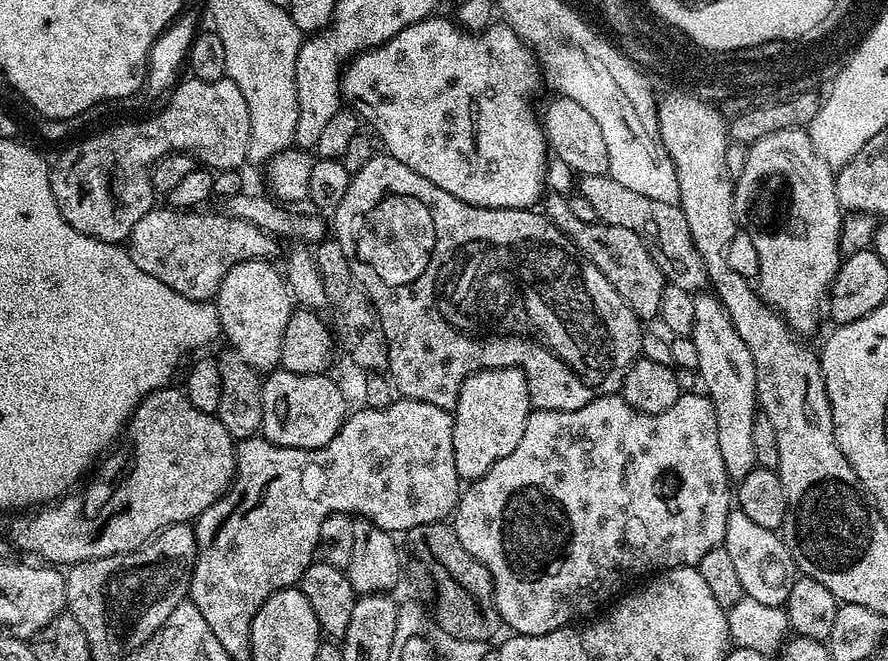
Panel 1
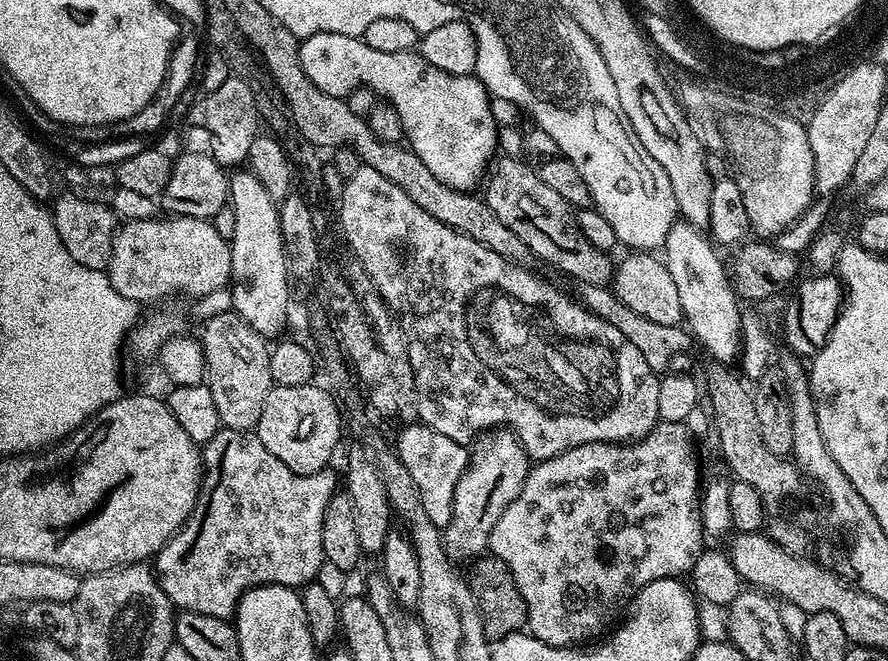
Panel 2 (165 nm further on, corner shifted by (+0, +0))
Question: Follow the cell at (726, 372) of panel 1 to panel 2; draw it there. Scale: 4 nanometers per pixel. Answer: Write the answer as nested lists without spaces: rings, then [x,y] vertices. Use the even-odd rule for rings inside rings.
[[[677,222],[666,234],[662,259],[666,270],[670,270],[670,278],[674,278],[684,320],[693,337],[708,347],[713,361],[732,362],[741,351],[742,309],[736,305],[738,295],[726,271],[726,264],[720,261],[716,251],[717,245],[701,229],[687,222]]]

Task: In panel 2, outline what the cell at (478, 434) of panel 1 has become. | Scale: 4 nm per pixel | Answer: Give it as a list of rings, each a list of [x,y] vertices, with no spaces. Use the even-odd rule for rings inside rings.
[[[510,430],[489,431],[487,434],[481,435],[471,445],[468,468],[462,474],[462,478],[458,478],[458,486],[454,490],[452,517],[442,530],[445,554],[451,561],[469,560],[472,562],[485,555],[488,539],[498,522],[498,518],[502,518],[506,506],[510,506],[510,502],[514,502],[514,498],[518,498],[518,494],[528,477],[529,467],[530,457],[528,453],[525,452],[520,441],[516,439],[516,435]]]

